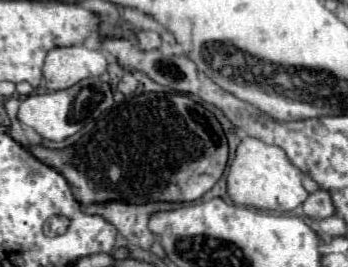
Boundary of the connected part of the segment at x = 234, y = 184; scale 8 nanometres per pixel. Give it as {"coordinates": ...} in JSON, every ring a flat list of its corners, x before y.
{"coordinates":[[243,137,237,147,235,159,227,173,227,195,235,205,249,205,263,211,285,213,295,209,307,199,307,191,301,185,303,173,293,167,281,147,267,145,253,137]]}

